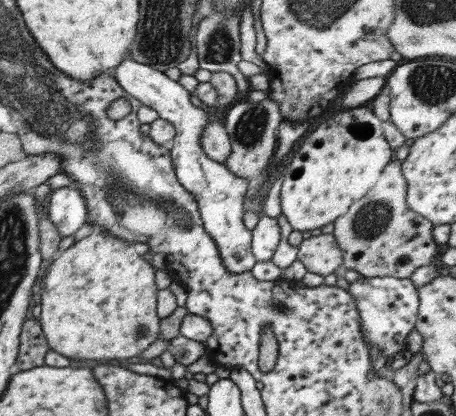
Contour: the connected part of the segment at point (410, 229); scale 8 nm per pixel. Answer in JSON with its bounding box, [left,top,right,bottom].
[331,158,437,278]

